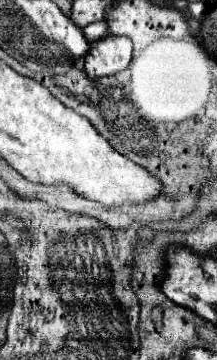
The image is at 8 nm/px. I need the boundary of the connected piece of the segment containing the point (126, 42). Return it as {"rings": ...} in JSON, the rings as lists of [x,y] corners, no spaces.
{"rings":[[[106,35],[90,43],[86,59],[88,77],[104,77],[128,67],[132,59],[132,41],[124,35]]]}

